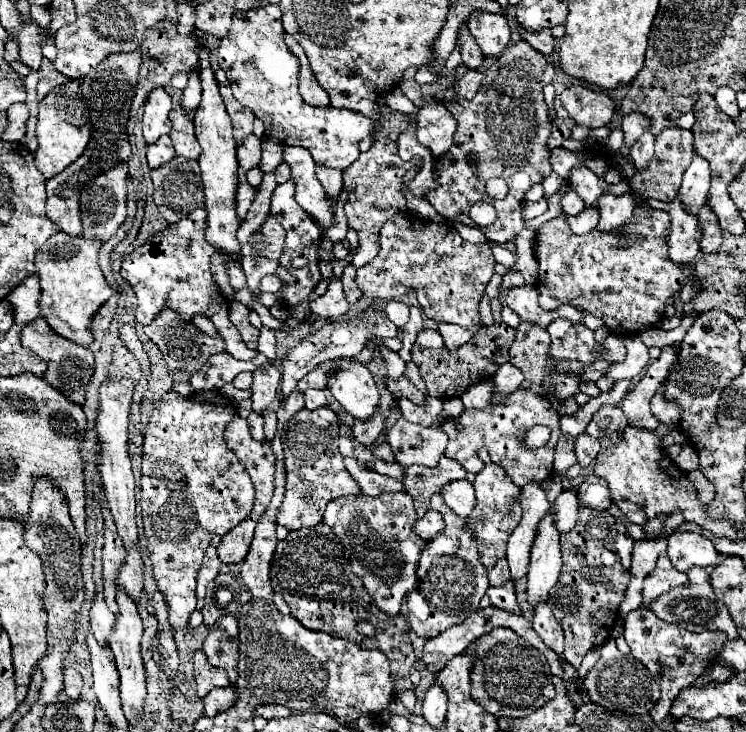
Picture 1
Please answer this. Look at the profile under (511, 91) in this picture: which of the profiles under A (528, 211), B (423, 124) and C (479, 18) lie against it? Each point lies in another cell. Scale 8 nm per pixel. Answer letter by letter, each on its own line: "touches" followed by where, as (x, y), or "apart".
A: touches (521, 211)
B: touches (454, 134)
C: touches (500, 54)

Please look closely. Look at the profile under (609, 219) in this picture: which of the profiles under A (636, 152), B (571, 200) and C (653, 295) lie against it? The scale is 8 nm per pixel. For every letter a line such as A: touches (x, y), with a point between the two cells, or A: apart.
A: apart
B: apart
C: touches (621, 227)

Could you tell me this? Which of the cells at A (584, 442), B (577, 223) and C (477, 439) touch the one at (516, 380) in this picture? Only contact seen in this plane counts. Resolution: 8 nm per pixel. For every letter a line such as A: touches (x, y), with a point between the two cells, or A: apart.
A: apart
B: apart
C: touches (506, 400)

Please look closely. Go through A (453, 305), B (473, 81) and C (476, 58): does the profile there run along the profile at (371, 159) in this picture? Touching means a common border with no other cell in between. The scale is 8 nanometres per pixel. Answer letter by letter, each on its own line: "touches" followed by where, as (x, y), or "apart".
A: touches (379, 241)
B: apart
C: apart

